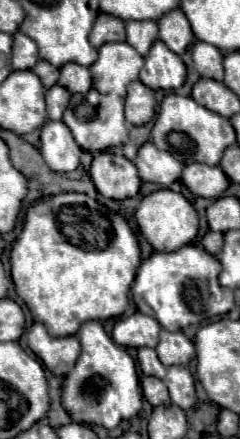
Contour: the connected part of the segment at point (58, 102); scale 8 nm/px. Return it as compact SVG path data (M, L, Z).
M56 84L50 90L46 90L46 108L48 108L48 120L60 120L62 112L66 110L70 102L70 92Z

